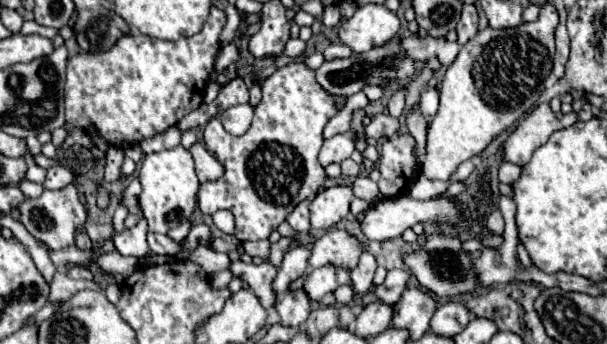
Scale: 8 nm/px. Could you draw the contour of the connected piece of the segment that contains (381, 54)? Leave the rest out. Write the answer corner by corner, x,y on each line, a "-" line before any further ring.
392,38
382,46
372,48
370,52
362,52
362,54
352,54
350,58
344,60
332,60
332,62
324,62
318,70
316,70
316,80
318,84
330,92
330,94
338,94
338,96
352,96
356,92
360,92
364,86
374,84
374,86
388,86
392,80
410,80
416,72
416,60
412,60
406,50
402,48
400,38

